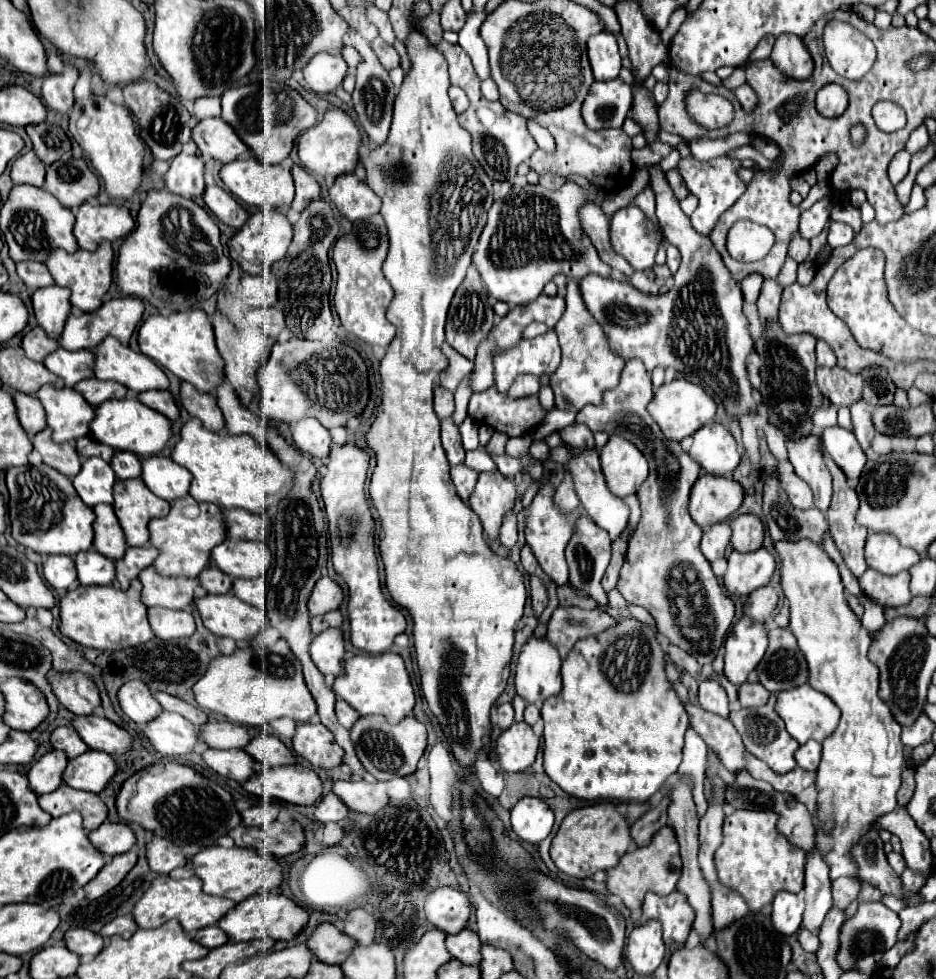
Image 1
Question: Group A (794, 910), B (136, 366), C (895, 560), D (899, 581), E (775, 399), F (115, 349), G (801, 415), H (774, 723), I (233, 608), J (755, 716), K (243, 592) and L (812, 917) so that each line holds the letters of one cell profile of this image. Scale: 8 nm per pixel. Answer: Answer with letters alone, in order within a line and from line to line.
A
B F
C
D
E G
H J
I
K
L

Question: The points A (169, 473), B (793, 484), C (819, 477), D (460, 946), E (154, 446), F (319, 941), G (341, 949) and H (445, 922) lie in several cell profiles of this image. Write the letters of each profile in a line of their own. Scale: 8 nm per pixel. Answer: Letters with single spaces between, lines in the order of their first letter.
A
B
C
D
E
F G
H

